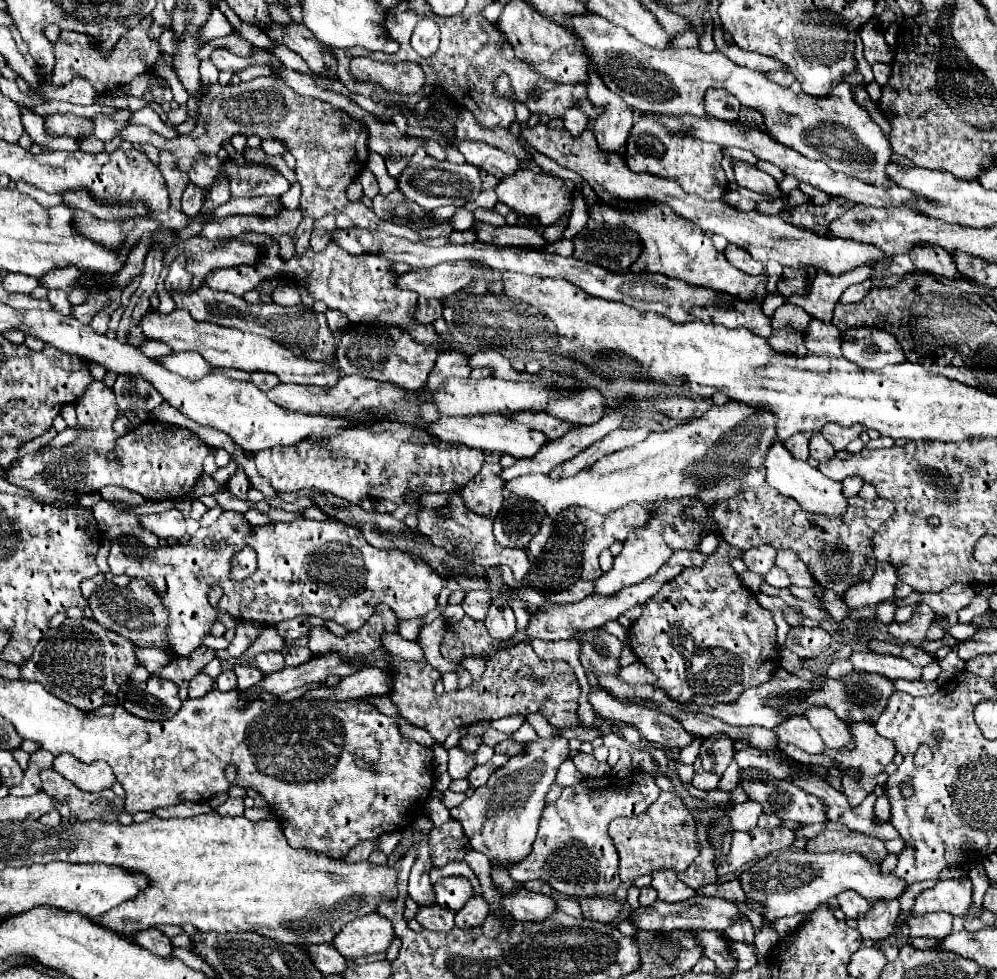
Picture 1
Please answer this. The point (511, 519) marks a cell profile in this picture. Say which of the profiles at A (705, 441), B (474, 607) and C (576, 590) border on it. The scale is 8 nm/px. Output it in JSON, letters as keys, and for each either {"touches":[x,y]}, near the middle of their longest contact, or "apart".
{"A":{"touches":[530,499]},"B":"apart","C":"apart"}

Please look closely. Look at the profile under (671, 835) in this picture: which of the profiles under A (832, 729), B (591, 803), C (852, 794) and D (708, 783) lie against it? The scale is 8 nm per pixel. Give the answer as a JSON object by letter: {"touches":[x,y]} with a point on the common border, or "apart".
{"A":"apart","B":{"touches":[611,839]},"C":"apart","D":"apart"}

